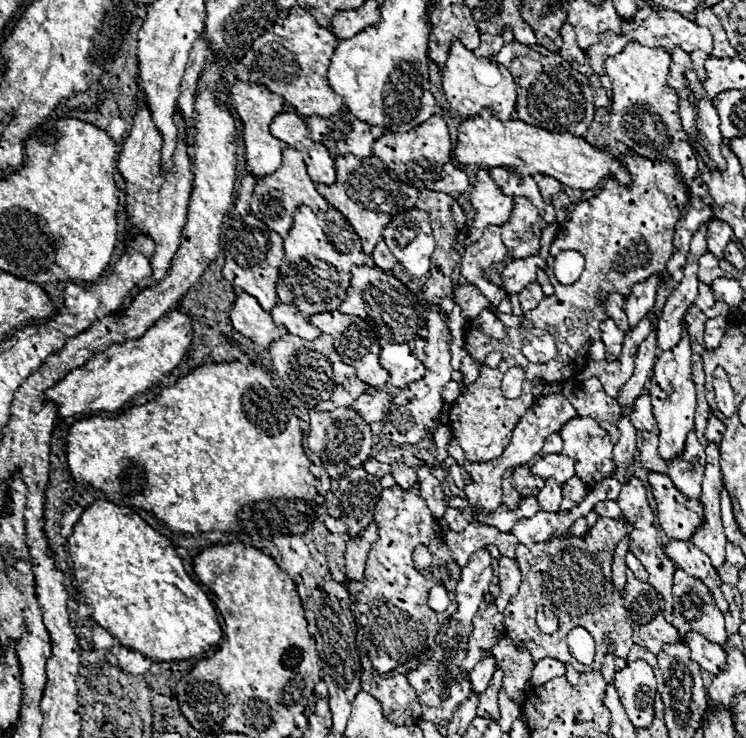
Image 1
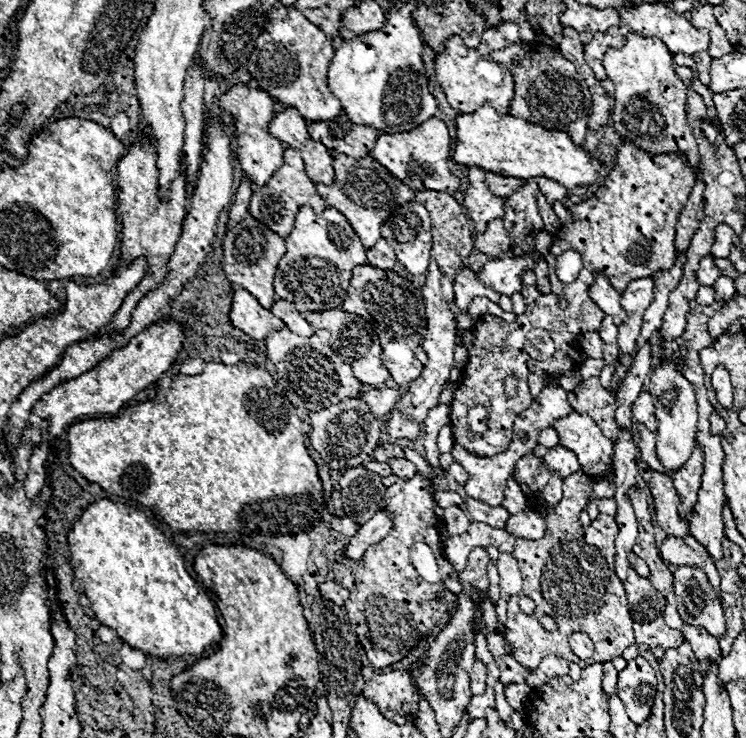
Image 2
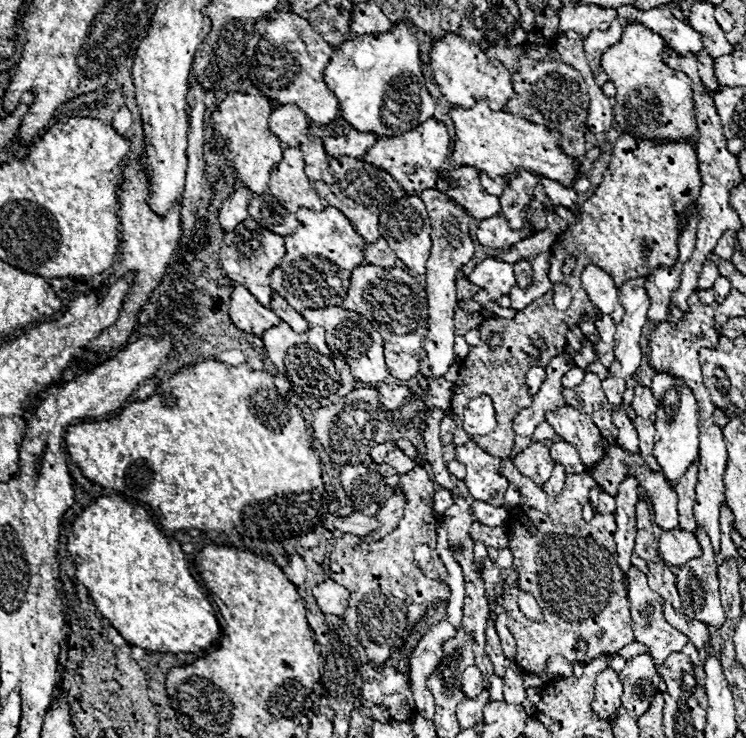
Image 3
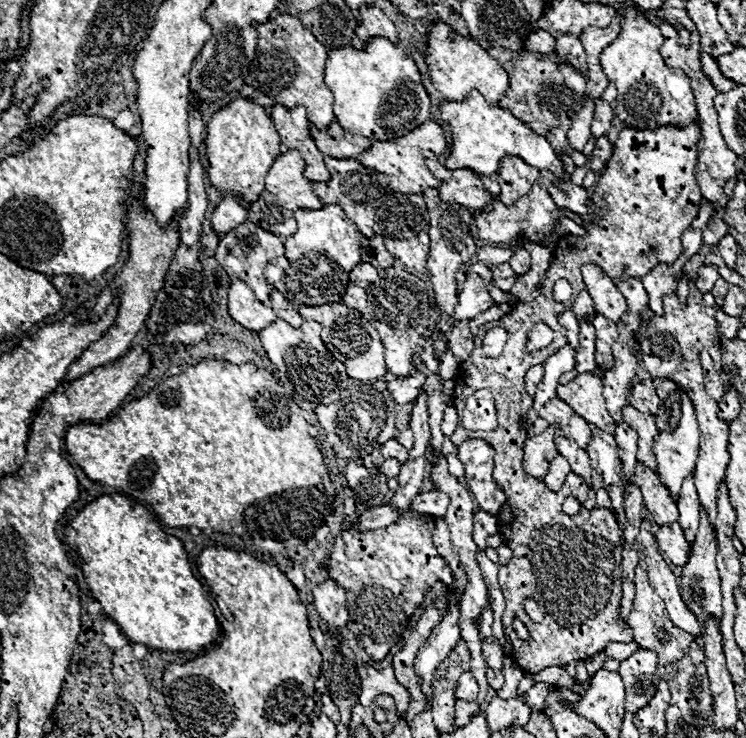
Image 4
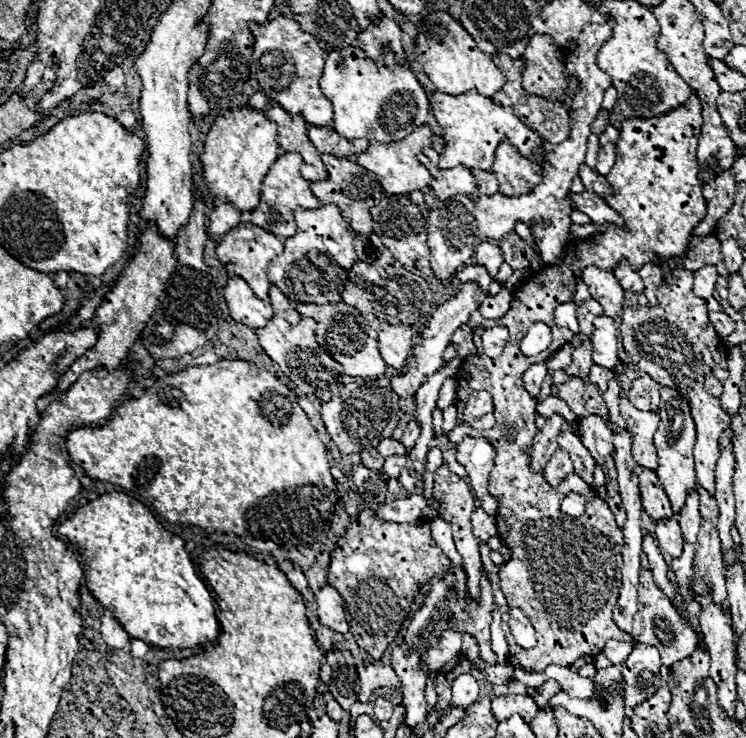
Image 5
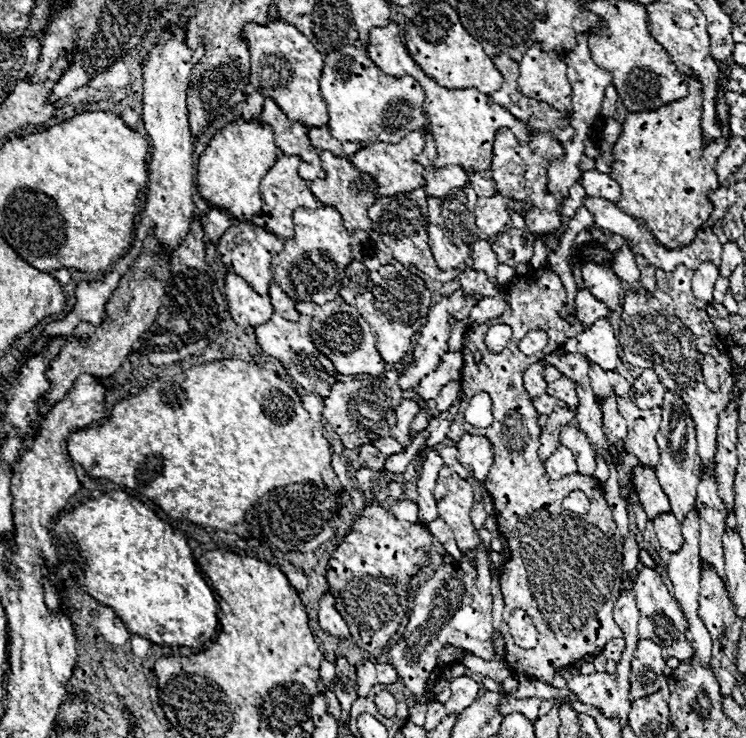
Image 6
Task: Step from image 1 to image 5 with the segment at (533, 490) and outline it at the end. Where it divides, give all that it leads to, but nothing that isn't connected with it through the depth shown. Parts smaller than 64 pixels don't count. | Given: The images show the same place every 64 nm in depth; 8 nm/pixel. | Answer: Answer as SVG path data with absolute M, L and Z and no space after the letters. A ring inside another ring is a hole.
M552 416L550 420L546 420L546 426L534 436L532 440L532 448L530 448L530 470L534 472L544 472L546 462L554 456L554 452L558 450L556 438L560 436L564 420L560 416Z

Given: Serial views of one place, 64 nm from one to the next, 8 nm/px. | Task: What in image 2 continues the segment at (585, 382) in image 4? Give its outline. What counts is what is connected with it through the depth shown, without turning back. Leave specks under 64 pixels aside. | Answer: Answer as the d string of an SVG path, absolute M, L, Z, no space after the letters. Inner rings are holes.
M598 376L582 380L574 390L568 392L568 400L578 414L594 418L594 422L602 428L606 438L616 440L620 436L620 426L614 418L616 414L614 394L604 390Z

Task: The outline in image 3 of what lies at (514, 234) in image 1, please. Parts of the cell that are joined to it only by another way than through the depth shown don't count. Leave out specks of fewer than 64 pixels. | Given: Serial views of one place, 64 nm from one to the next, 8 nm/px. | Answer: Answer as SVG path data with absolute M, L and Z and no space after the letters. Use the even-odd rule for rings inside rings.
M520 172L518 176L508 178L508 188L500 196L500 204L506 220L510 222L510 228L514 230L522 228L524 216L526 216L522 212L532 200L532 190L536 188L536 182L538 182L538 176L530 176L530 172Z

